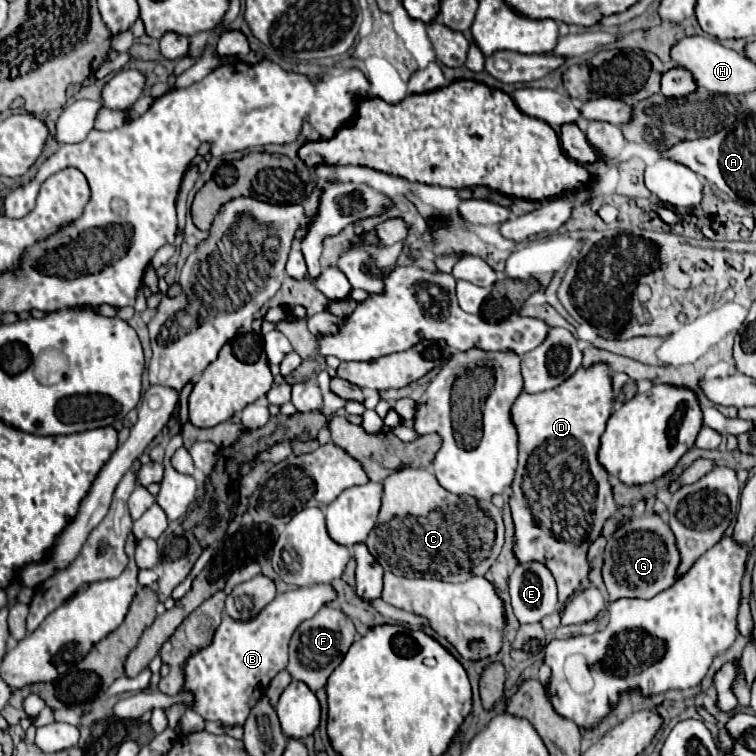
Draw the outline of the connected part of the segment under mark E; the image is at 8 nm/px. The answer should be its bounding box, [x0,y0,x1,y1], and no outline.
[509,562,557,624]

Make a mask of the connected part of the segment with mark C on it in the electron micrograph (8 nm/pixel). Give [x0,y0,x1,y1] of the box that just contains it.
[369,468,503,582]

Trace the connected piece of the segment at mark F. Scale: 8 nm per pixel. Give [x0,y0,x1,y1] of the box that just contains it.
[287,608,355,692]

